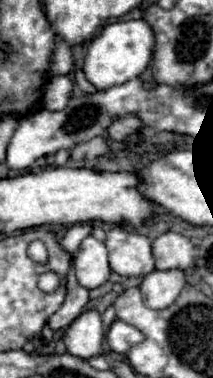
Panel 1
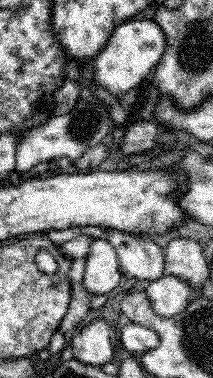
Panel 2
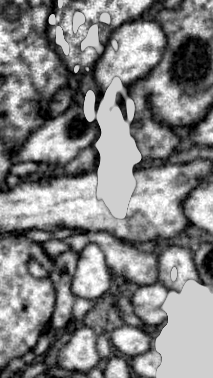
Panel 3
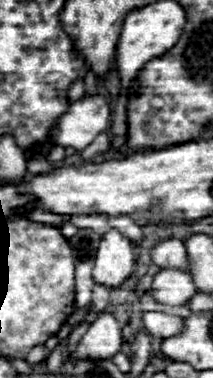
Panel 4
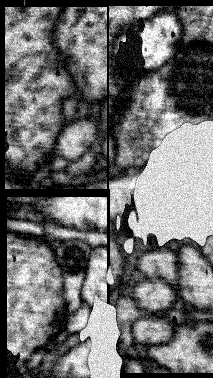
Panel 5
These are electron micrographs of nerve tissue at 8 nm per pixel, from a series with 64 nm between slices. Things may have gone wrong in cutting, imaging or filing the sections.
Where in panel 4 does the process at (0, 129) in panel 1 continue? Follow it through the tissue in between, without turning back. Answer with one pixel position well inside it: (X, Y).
(4, 163)

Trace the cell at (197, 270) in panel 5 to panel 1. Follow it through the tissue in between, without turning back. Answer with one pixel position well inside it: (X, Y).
(174, 252)

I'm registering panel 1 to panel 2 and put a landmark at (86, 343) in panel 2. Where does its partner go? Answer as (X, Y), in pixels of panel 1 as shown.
(79, 341)

